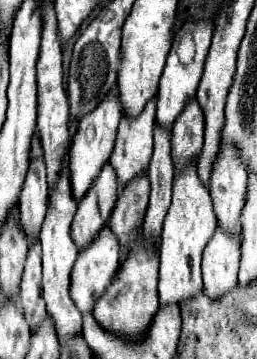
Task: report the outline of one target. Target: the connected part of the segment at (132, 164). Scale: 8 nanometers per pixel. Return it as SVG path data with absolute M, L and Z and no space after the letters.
M156 96L134 118L122 118L114 142L110 162L118 174L118 184L128 182L134 174L142 174L152 158L152 130L156 116Z

